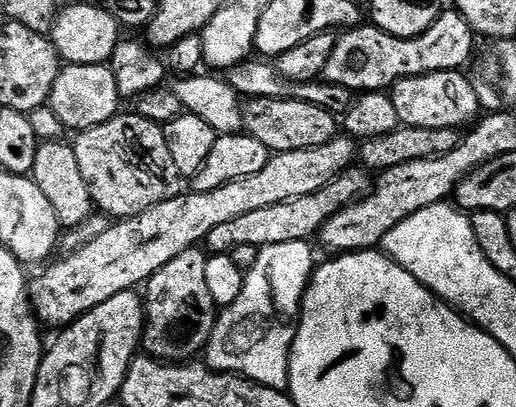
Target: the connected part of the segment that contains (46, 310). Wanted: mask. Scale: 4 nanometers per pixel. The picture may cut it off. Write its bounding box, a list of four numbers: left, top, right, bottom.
[29,134,359,330]

